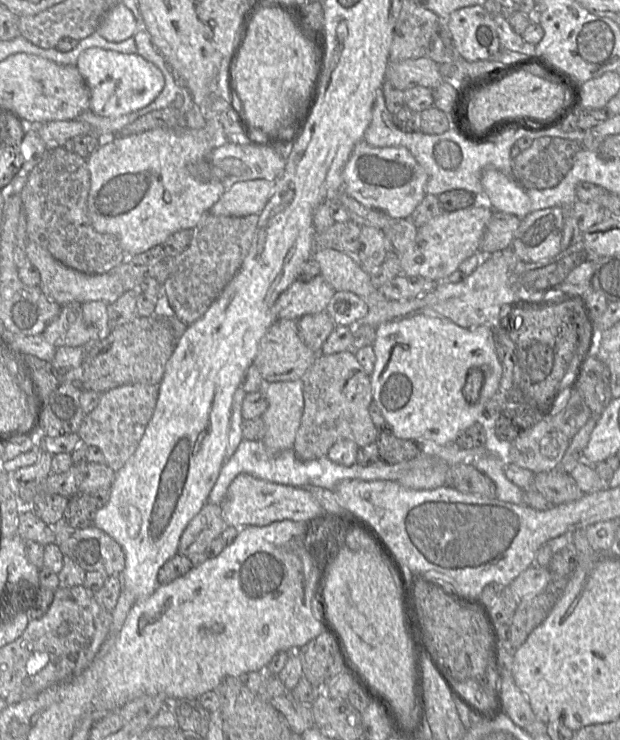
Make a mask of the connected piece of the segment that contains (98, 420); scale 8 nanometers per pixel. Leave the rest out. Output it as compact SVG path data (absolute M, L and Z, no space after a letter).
M126 384L101 394L97 407L85 415L78 435L87 446L98 447L114 472L121 469L137 449L148 425L159 394L159 385Z

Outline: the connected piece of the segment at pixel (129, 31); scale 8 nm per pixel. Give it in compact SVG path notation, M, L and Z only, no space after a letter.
M123 3L110 6L103 16L97 32L109 42L122 42L137 33L134 14Z

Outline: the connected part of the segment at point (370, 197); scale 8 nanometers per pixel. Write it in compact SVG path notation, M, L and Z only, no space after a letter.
M363 139L343 167L342 179L343 191L363 206L384 212L392 219L409 219L426 195L428 174L407 148L373 147Z

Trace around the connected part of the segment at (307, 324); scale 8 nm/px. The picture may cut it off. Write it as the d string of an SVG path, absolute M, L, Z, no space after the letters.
M326 311L305 315L297 320L297 324L302 340L314 353L321 352L325 341L336 327Z

